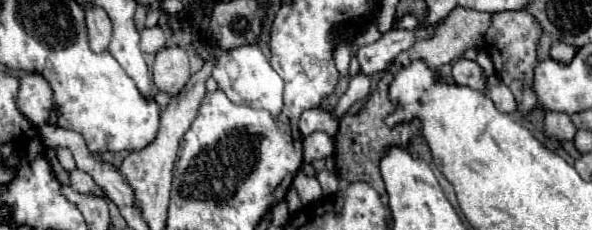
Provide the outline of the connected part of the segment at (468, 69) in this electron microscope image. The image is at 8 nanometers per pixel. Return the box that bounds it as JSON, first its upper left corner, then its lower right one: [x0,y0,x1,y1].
[453,57,487,91]

